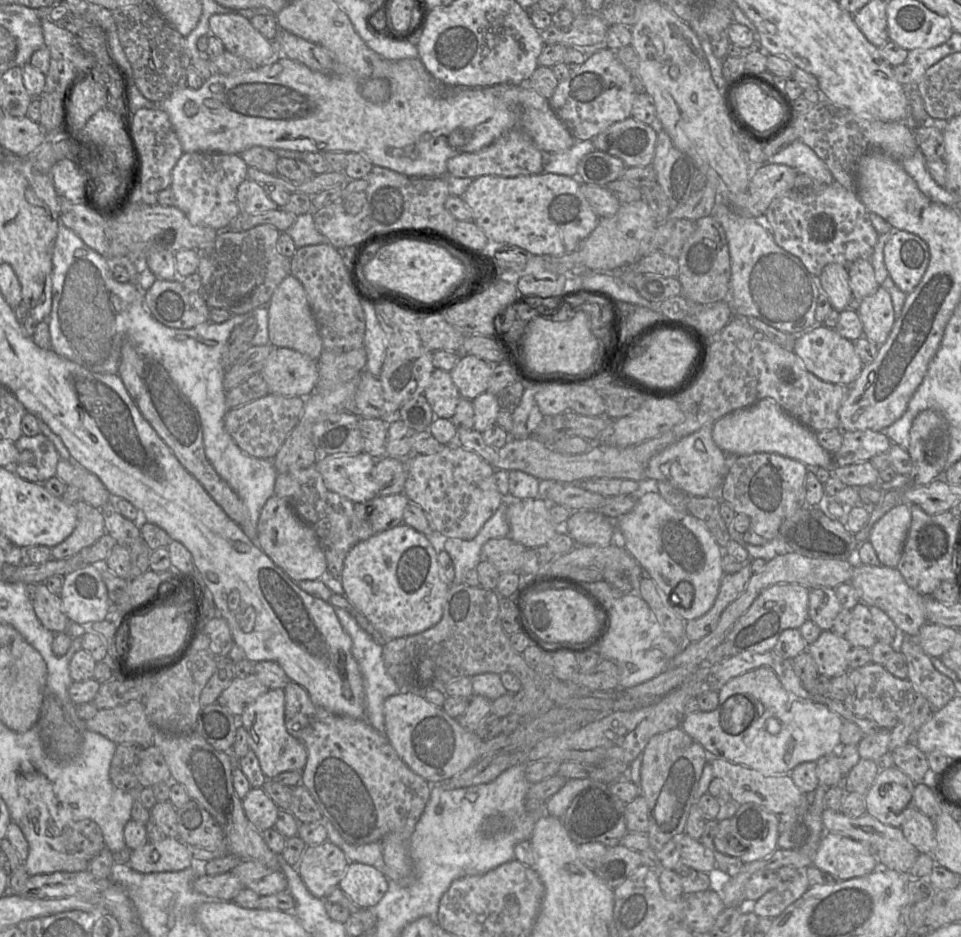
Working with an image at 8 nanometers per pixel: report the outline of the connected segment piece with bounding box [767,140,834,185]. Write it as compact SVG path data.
M800 140L793 142L780 153L770 157L767 163L789 166L797 173L811 177L817 185L829 185L834 182L825 163Z

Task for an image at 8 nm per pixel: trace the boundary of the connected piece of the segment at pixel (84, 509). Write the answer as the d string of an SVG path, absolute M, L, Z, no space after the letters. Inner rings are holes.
M80 501L76 505L77 524L63 542L52 548L52 558L62 560L77 555L82 549L93 545L106 534L100 509Z

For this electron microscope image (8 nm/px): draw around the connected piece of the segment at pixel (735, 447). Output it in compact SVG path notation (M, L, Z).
M773 399L728 414L713 424L712 437L726 454L738 457L755 453L776 453L804 463L809 468L833 469L833 456L818 442L817 432L787 413Z

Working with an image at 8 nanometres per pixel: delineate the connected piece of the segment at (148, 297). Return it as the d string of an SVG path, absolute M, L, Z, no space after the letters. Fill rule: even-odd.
M179 277L171 281L157 279L144 292L144 303L152 317L166 327L190 329L199 324L209 322L210 307L198 291L192 292L185 289L182 279Z

